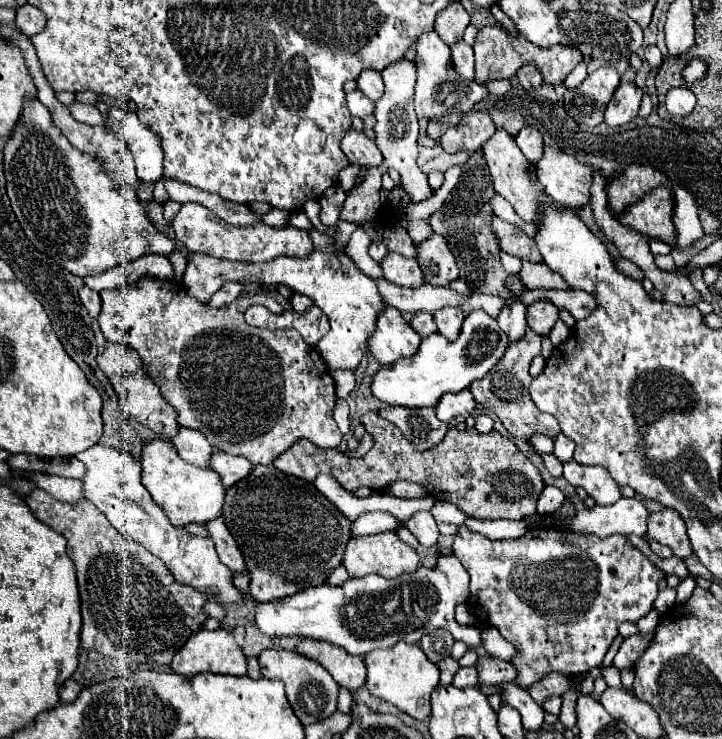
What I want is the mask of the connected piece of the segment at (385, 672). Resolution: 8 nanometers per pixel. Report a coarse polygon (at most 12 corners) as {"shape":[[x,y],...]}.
{"shape":[[418,644],[364,656],[366,688],[416,720],[440,682]]}

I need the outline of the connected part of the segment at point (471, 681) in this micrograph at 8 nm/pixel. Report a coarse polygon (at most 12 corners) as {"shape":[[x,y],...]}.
{"shape":[[460,668],[452,686],[478,686],[476,668]]}

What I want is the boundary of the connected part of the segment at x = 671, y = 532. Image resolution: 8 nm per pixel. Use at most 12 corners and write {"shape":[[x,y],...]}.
{"shape":[[676,510],[650,514],[648,536],[684,560],[694,554]]}

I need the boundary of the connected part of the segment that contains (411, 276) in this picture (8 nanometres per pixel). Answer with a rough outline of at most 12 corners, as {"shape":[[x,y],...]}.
{"shape":[[390,252],[380,260],[384,278],[396,286],[424,284],[414,258]]}

